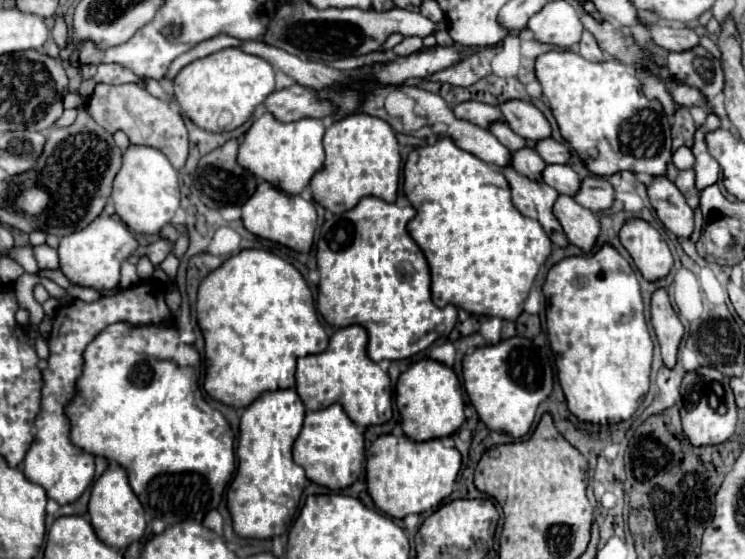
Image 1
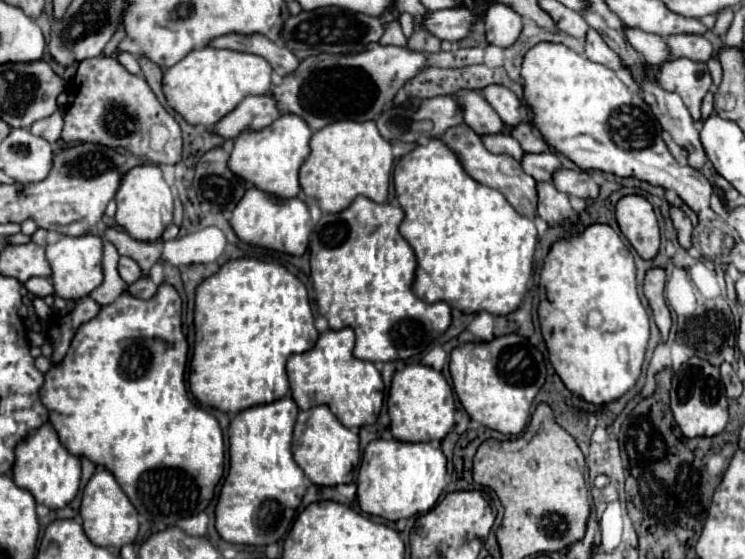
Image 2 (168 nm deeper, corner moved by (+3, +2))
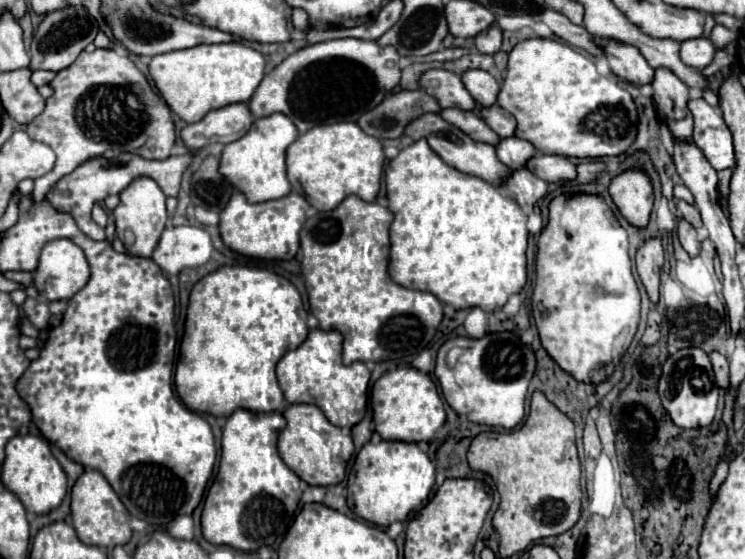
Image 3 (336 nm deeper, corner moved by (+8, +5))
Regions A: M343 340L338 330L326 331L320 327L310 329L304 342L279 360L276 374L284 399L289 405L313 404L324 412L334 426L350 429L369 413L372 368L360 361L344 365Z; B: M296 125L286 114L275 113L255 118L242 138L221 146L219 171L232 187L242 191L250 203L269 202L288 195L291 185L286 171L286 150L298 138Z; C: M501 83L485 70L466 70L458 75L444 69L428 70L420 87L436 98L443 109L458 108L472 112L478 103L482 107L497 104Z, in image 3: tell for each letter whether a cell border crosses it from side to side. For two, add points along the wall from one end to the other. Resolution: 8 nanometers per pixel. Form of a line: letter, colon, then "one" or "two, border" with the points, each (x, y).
A: one
B: one
C: two, border (461, 75), (461, 81), (465, 89), (476, 103)

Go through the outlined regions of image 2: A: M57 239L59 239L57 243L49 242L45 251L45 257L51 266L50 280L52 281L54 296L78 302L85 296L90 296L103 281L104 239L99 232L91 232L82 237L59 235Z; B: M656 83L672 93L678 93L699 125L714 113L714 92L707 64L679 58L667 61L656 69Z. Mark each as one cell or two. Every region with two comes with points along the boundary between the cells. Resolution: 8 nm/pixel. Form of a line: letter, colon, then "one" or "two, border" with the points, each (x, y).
A: one
B: two, border (713, 89), (710, 89), (702, 97), (699, 108), (700, 121)

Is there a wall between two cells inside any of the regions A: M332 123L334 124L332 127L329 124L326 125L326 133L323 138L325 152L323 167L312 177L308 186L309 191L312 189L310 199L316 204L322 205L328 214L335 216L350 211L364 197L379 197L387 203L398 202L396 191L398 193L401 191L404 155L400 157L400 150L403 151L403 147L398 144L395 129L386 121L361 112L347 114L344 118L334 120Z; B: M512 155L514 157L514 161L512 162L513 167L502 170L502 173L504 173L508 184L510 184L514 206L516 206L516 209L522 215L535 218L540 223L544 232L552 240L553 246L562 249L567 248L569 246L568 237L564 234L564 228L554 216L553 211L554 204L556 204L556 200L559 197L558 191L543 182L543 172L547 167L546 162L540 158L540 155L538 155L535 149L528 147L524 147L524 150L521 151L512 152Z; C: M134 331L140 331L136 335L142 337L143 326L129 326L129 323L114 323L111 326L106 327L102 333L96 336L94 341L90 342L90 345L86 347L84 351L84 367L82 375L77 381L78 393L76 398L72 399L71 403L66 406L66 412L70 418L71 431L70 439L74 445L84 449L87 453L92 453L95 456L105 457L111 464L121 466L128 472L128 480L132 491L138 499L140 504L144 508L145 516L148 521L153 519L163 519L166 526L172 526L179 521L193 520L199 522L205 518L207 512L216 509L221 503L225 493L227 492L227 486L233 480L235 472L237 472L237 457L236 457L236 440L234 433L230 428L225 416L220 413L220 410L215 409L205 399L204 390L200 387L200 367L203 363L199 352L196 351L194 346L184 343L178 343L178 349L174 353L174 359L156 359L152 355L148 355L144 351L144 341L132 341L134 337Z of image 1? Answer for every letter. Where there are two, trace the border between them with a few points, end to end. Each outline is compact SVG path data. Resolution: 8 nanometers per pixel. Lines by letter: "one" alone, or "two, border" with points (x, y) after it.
A: one
B: two, border (513, 165), (519, 172), (530, 179), (542, 182)
C: one

